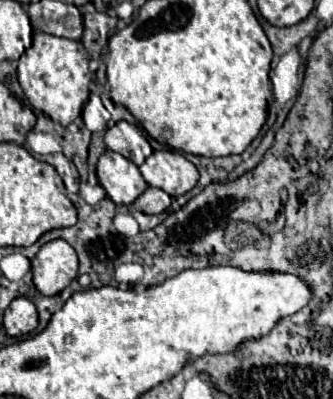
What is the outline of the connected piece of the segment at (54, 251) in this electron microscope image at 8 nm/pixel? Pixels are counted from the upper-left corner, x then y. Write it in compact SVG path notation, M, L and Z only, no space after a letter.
M51 240L31 260L33 284L43 296L55 296L77 276L77 254L65 240Z

